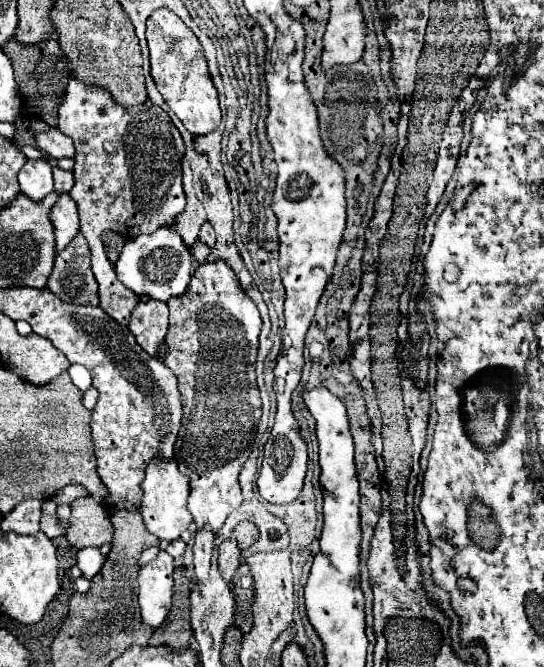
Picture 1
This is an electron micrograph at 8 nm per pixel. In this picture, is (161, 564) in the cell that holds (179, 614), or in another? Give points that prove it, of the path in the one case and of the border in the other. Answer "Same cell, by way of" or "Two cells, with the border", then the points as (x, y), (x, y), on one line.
Two cells, with the border (154, 629), (161, 626), (165, 618), (168, 618), (170, 614), (174, 586), (173, 574), (177, 563)

